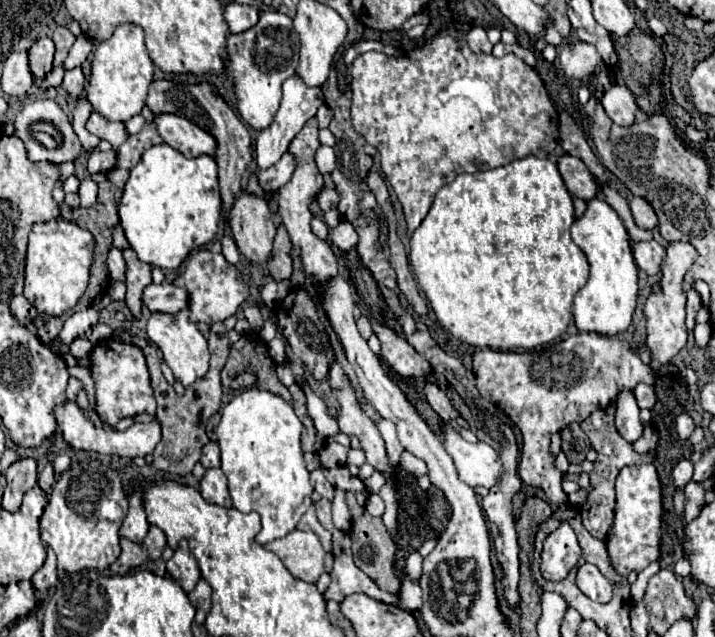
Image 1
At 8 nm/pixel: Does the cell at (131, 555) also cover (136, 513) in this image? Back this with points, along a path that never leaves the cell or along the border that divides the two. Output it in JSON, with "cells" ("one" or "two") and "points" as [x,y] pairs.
{"cells":"two","points":[[121,537],[127,538],[128,540],[131,540],[132,542],[138,544],[142,543]]}

